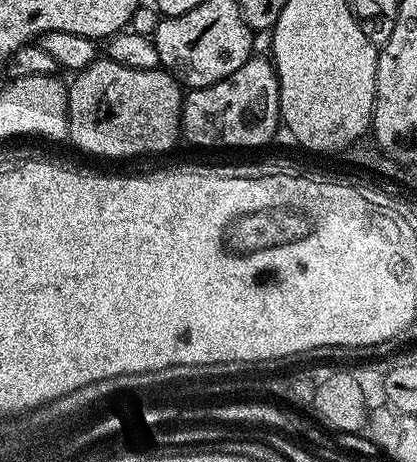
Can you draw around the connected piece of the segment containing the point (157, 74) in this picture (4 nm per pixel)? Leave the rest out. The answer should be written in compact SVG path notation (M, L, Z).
M98 57L94 62L87 65L73 76L74 84L69 84L68 90L68 115L70 117L69 142L74 142L82 151L90 155L103 155L106 159L130 159L133 155L154 155L157 151L170 151L177 145L182 135L182 101L184 98L184 87L179 80L175 79L169 71L153 67L152 69L132 69L128 65L120 65L108 57Z

